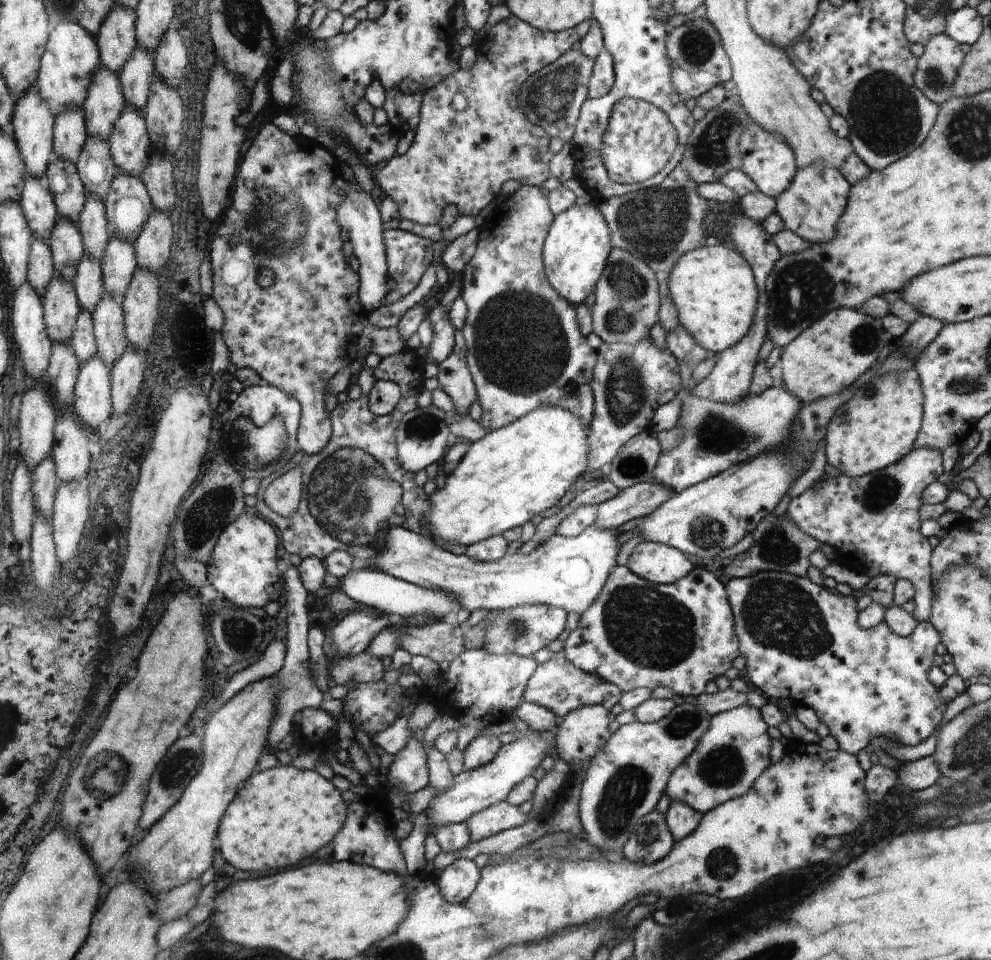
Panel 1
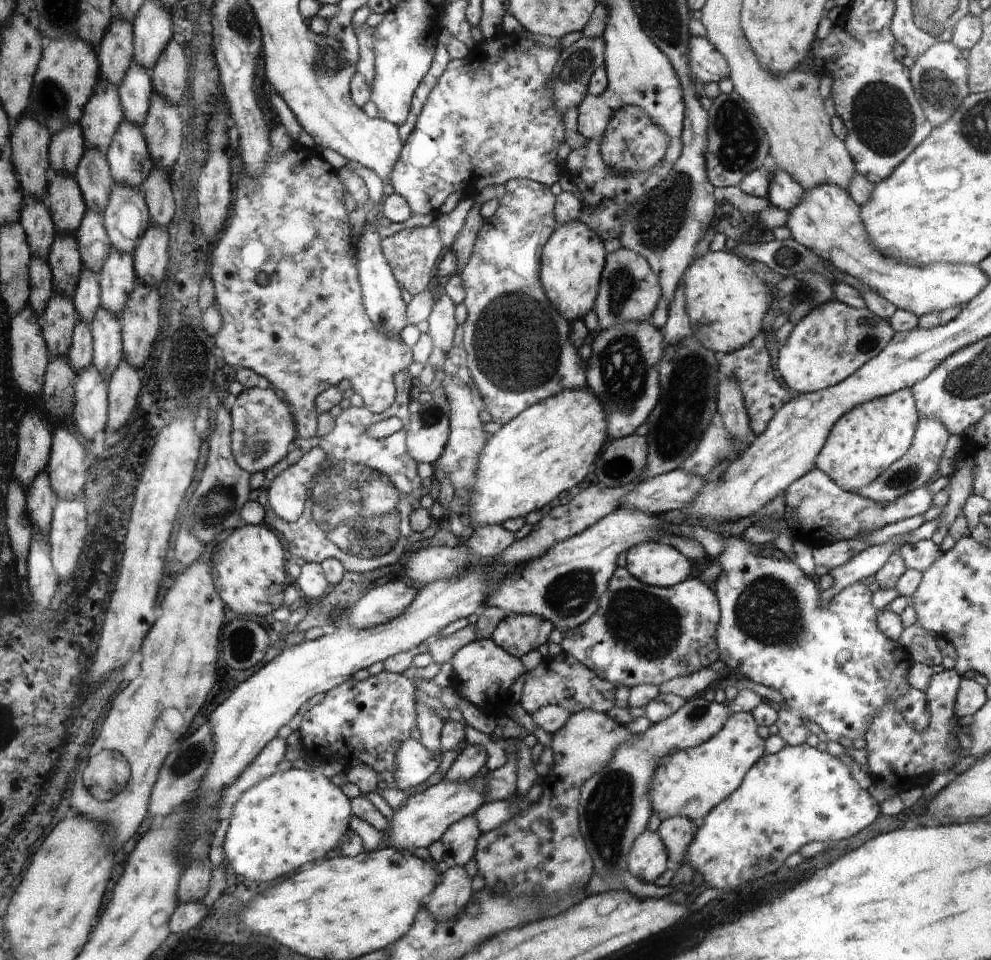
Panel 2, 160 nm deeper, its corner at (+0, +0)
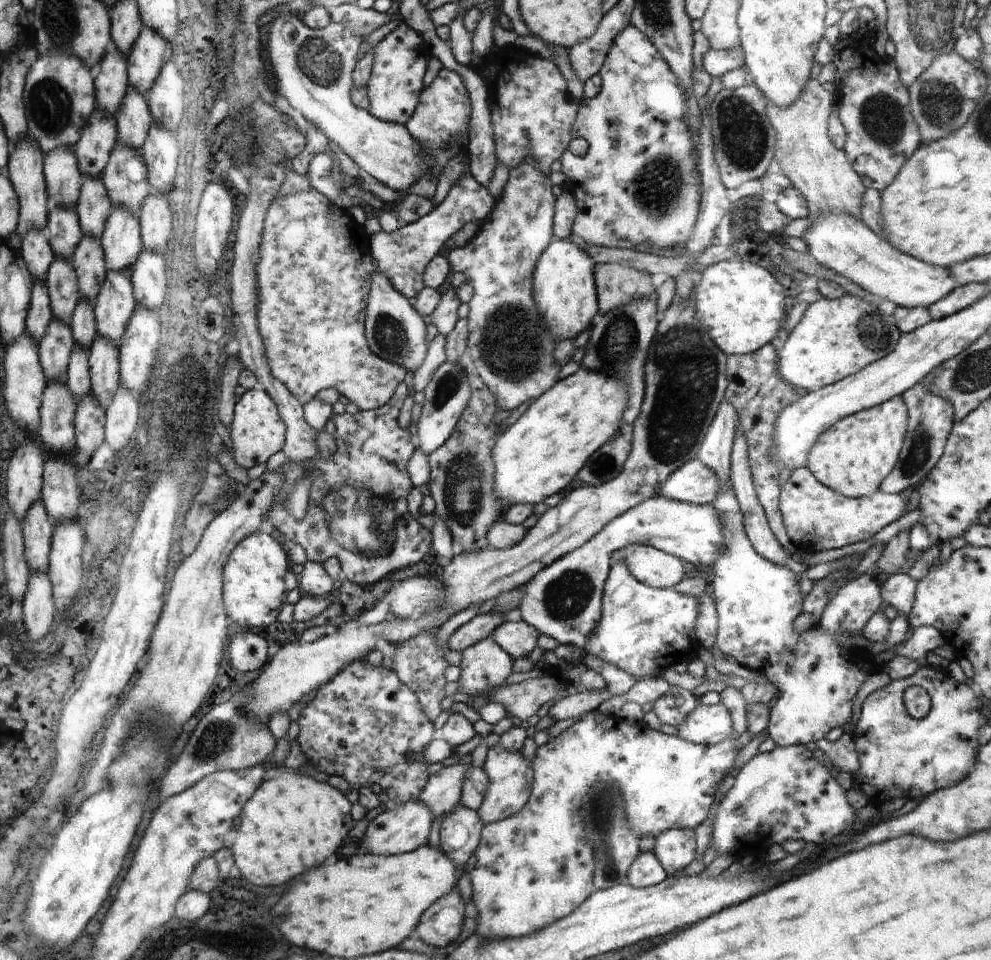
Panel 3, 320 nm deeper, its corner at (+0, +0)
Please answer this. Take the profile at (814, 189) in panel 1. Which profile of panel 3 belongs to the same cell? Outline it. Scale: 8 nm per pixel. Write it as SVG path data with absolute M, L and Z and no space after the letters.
M825 213L817 219L810 220L811 225L808 233L802 238L808 245L809 255L818 264L850 279L866 292L892 300L897 307L929 307L957 287L955 280L949 275L947 269L922 262L913 256L900 252L888 241L870 230L862 220L855 219L849 214Z

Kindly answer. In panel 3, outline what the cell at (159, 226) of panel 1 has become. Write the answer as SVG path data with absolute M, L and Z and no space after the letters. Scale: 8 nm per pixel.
M144 248L131 276L140 308L158 312L167 291L166 267L163 255Z

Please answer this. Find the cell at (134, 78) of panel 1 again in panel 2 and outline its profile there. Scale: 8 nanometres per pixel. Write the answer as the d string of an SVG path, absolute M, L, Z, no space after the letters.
M132 60L117 92L121 93L122 108L129 121L142 126L148 116L153 95L153 78L144 64Z

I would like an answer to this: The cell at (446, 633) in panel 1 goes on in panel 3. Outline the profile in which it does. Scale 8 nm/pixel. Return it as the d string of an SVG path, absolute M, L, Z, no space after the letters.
M492 610L482 614L478 613L451 634L447 640L450 650L463 651L480 639L490 637L494 629L504 621L507 621L505 616L501 617Z

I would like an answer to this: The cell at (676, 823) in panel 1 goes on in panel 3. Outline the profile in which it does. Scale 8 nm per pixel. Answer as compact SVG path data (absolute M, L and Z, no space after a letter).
M669 829L657 836L653 853L667 874L682 871L696 858L694 829Z

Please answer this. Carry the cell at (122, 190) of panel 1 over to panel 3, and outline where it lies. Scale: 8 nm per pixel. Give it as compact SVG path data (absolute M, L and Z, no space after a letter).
M113 209L100 240L108 271L132 276L144 250L140 220L126 209Z

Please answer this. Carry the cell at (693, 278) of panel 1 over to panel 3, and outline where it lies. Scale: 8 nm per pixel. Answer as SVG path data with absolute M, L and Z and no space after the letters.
M720 261L705 268L695 283L697 316L722 352L752 354L776 336L785 323L790 301L785 288L759 264L752 261Z

